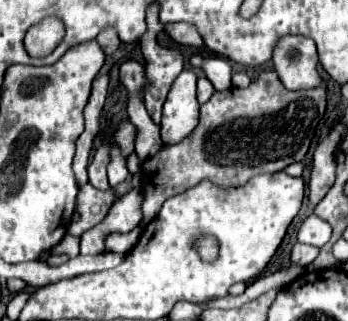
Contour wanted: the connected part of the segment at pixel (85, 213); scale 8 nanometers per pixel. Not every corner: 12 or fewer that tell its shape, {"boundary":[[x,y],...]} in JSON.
{"boundary":[[81,187],[77,195],[79,221],[67,233],[81,237],[99,225],[114,191]]}

